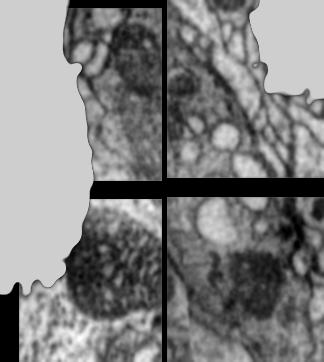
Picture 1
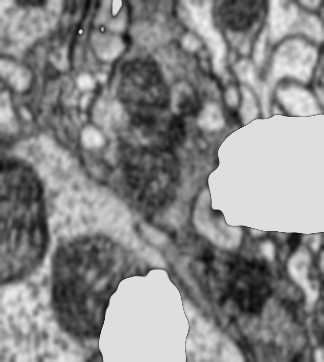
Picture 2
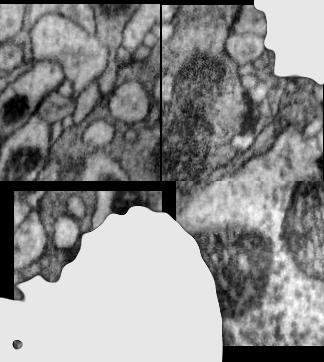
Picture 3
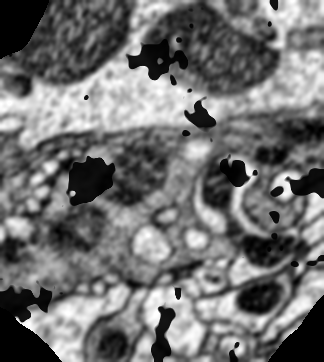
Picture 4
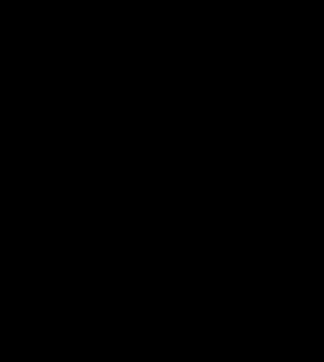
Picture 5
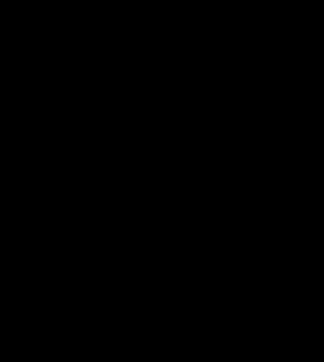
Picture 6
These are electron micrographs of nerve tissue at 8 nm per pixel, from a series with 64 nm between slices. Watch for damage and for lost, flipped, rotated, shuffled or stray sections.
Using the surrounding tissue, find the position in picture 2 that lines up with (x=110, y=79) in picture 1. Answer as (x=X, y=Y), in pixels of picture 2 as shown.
(x=114, y=111)

